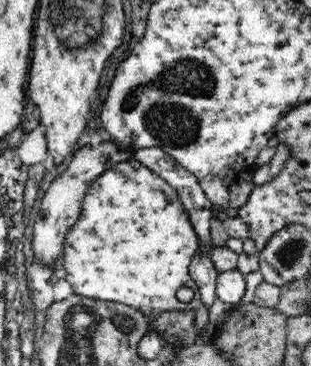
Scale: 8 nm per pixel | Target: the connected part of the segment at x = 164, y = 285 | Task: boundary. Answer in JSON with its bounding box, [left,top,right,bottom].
[60,158,202,318]

